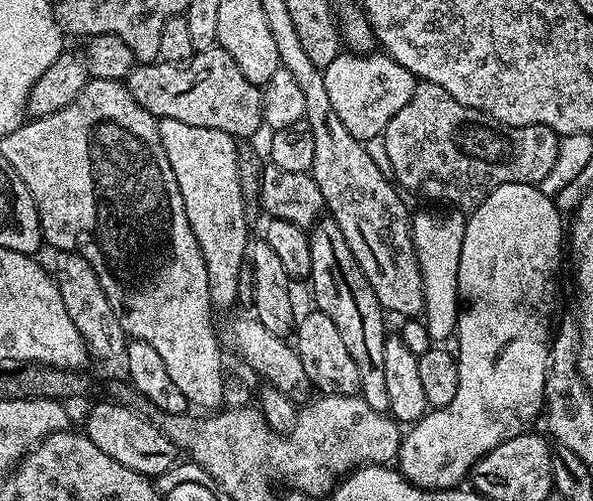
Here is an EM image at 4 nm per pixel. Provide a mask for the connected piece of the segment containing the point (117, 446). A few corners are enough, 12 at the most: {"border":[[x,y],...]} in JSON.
{"border":[[104,400],[83,433],[111,460],[153,480],[179,451],[131,406]]}

